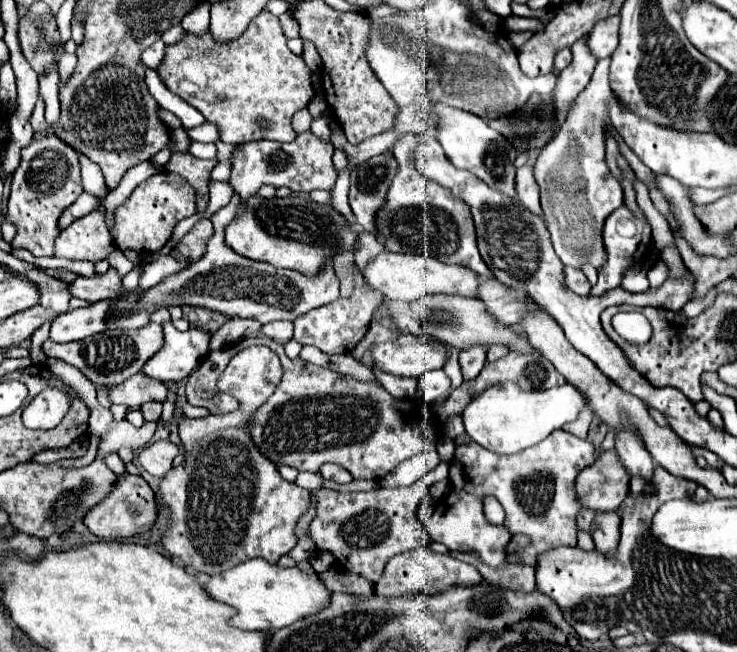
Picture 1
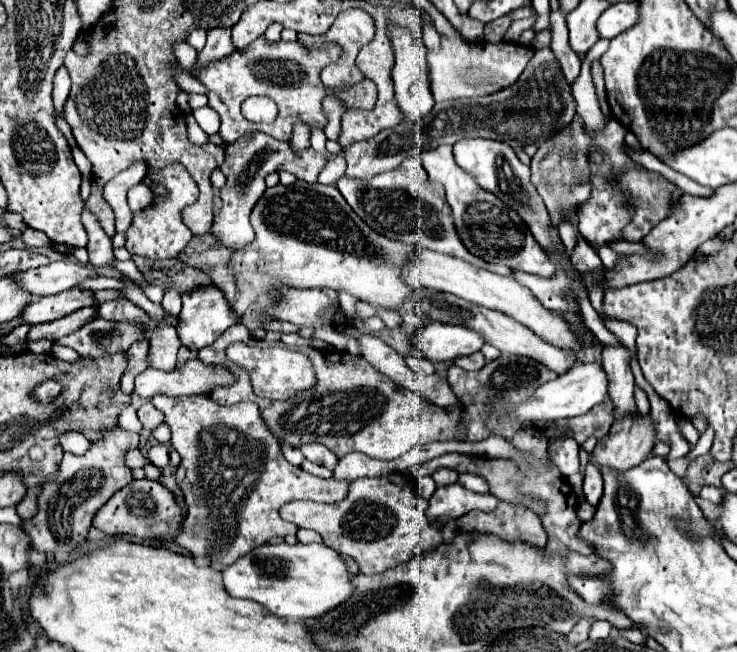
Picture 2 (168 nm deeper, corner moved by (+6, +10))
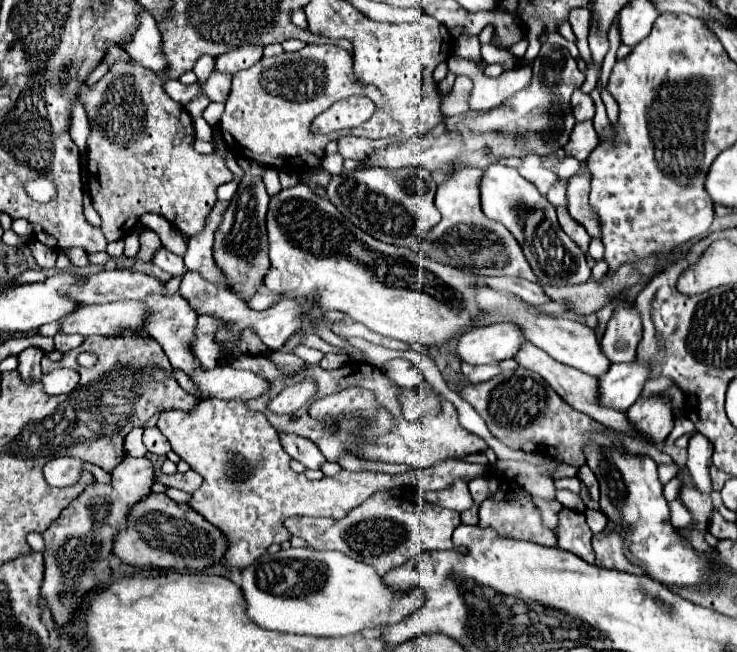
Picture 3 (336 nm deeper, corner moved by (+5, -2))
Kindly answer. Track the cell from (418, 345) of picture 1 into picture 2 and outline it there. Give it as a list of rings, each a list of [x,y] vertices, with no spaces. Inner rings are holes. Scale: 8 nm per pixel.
[[[449,323],[423,325],[417,341],[417,347],[425,353],[427,359],[447,361],[447,363],[455,361],[457,357],[481,351],[483,345],[485,339],[479,331]]]

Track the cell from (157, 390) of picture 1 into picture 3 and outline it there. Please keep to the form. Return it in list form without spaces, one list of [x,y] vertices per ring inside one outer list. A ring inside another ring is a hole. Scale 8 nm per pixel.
[[[216,365],[214,369],[194,369],[188,373],[196,385],[200,399],[248,401],[268,391],[268,381],[250,371],[238,371],[230,365]]]

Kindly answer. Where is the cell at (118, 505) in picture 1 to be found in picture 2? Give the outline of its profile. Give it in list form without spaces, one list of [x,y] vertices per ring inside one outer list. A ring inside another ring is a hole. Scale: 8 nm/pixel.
[[[133,481],[131,485],[119,489],[111,501],[107,501],[99,515],[95,515],[93,525],[107,535],[133,535],[141,539],[175,539],[183,529],[183,509],[177,505],[175,495],[163,487],[159,481]],[[133,493],[147,493],[147,495],[133,495]]]

